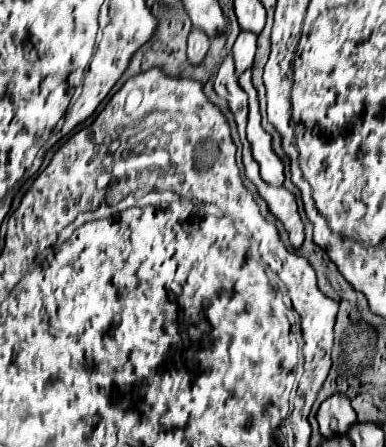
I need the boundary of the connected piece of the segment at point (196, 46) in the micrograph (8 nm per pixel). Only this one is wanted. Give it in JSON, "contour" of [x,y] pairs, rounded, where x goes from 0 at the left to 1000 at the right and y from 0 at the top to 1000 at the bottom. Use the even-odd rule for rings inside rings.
{"contour":[[[497,65],[487,78],[487,136],[497,145],[518,145],[539,123],[539,105],[544,105],[544,83],[528,69]]]}

